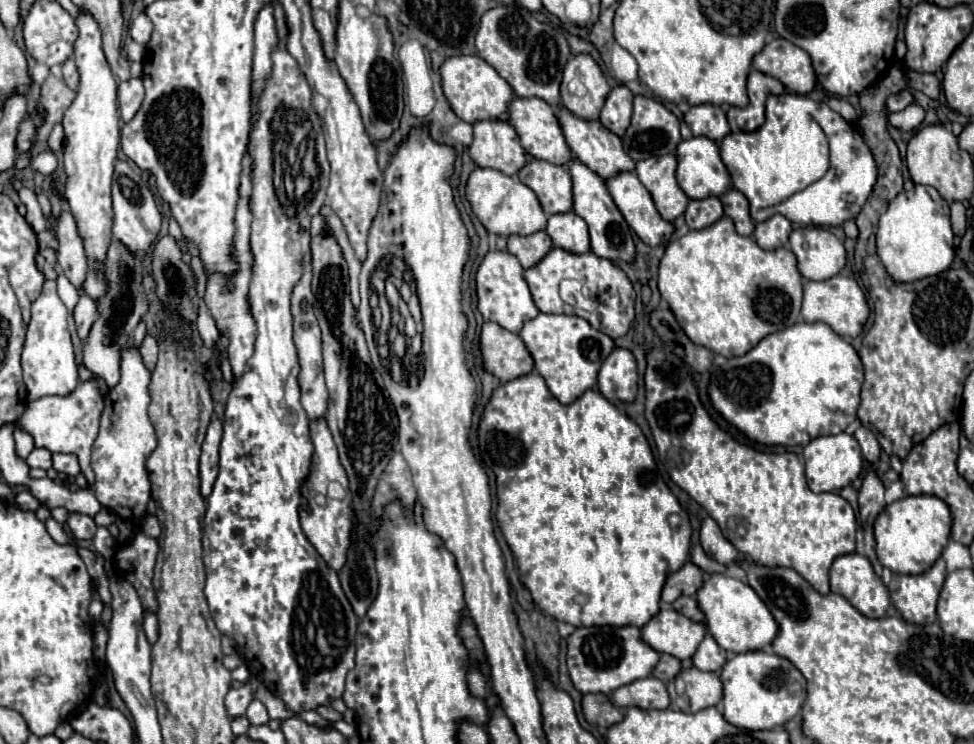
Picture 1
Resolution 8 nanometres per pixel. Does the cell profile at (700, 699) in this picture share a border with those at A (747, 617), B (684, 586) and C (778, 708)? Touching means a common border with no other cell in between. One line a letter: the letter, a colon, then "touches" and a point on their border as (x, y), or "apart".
A: apart
B: apart
C: touches (721, 686)

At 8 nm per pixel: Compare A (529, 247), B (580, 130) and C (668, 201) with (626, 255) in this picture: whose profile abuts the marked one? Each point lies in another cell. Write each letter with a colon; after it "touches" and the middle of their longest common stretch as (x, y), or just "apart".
A: apart
B: touches (590, 168)
C: apart

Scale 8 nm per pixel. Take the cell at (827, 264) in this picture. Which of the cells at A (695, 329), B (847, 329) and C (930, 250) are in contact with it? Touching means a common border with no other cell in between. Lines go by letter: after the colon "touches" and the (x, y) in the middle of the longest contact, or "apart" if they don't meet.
A: touches (797, 262)
B: touches (823, 279)
C: apart

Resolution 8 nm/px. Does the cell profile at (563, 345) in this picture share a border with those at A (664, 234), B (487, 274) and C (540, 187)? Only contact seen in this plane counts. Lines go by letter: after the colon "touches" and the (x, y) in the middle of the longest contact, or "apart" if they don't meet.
A: apart
B: touches (527, 321)
C: apart

